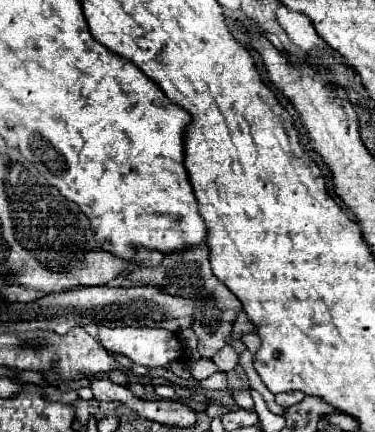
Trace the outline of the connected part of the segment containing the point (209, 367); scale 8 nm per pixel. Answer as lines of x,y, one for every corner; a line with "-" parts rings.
201,358
191,367
191,374
197,380
204,380
218,371
215,363
210,359

